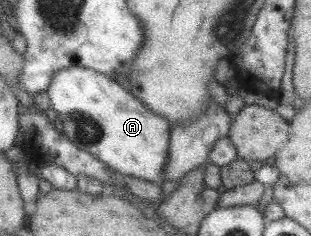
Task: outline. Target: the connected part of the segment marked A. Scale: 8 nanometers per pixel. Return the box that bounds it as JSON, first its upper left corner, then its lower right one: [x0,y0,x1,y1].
[45,66,170,186]

